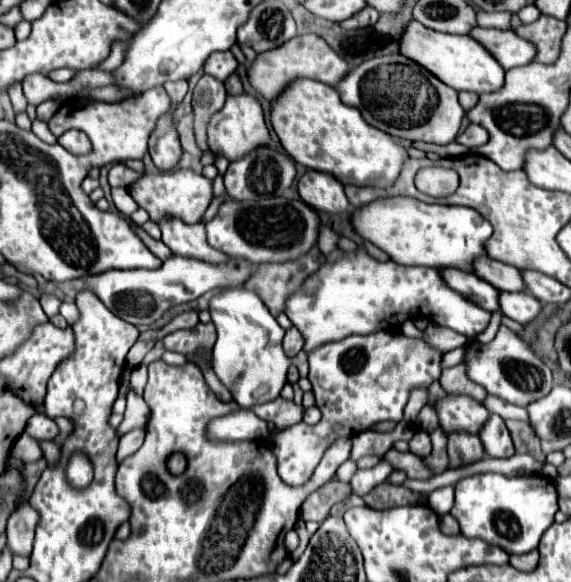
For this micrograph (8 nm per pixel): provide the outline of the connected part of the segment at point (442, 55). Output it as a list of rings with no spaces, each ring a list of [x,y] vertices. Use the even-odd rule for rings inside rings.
[[[410,21],[404,27],[402,39],[400,39],[400,53],[412,59],[414,63],[426,67],[434,77],[438,77],[442,83],[450,85],[456,91],[490,93],[490,91],[500,89],[504,81],[504,69],[478,41],[474,41],[468,35],[438,33],[438,31],[426,29],[418,21]]]

